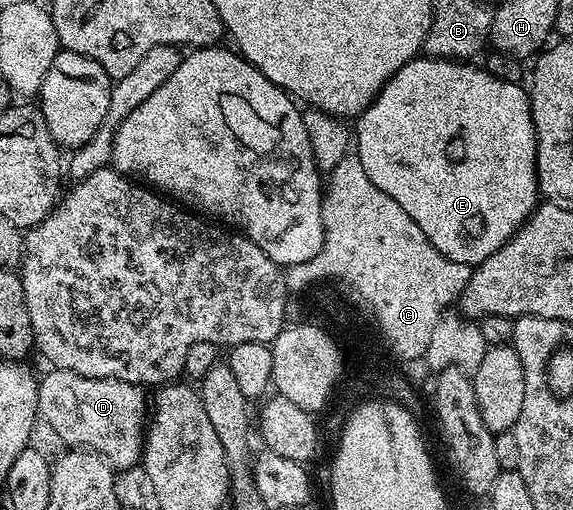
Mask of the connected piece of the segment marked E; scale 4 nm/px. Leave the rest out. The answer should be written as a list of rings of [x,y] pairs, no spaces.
[[[417,57],[411,63],[397,73],[393,79],[385,83],[374,102],[364,110],[364,114],[359,116],[360,123],[360,151],[358,158],[362,169],[414,221],[418,221],[418,229],[426,233],[428,240],[437,248],[440,254],[446,256],[455,263],[467,263],[469,265],[479,265],[488,258],[489,255],[499,251],[527,221],[529,215],[538,206],[538,184],[536,182],[536,126],[532,120],[532,104],[527,90],[523,91],[520,83],[507,83],[498,81],[487,69],[475,71],[472,65],[464,61],[453,61],[450,59],[433,59],[431,57]]]

